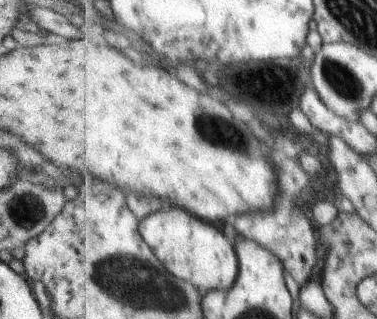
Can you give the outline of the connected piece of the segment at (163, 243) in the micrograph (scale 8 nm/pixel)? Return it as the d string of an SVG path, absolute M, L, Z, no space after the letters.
M173 205L168 211L153 212L141 220L140 232L152 247L156 256L179 279L191 282L201 291L221 289L227 291L240 275L240 259L237 259L233 243L215 227L189 213L186 208Z

